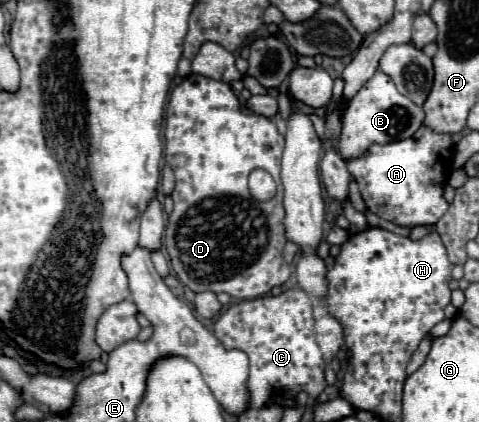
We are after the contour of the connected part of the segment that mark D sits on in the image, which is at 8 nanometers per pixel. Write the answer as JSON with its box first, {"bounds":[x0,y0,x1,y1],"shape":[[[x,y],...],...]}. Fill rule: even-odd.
{"bounds":[165,73,291,299],"shape":[[[191,73],[173,89],[165,117],[165,161],[175,173],[175,189],[171,193],[175,207],[167,217],[165,249],[177,279],[191,291],[225,291],[235,299],[255,299],[289,279],[291,269],[283,259],[287,237],[283,227],[283,187],[279,181],[284,147],[284,136],[275,123],[263,115],[243,111],[227,83]],[[255,169],[263,169],[275,179],[279,189],[273,199],[255,201],[251,197],[247,177]]]}

